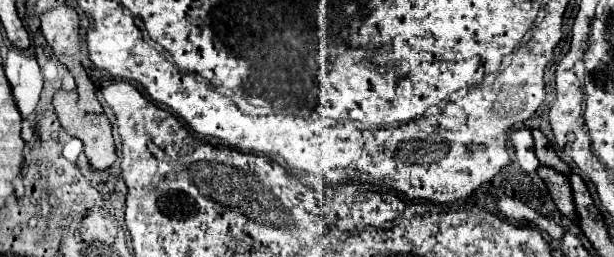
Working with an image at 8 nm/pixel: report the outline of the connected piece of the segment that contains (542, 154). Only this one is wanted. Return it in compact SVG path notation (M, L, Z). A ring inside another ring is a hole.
M533 129L533 139L535 139L535 155L541 161L541 165L557 169L563 175L571 175L571 167L557 157L557 153L553 151L549 139L539 129Z

